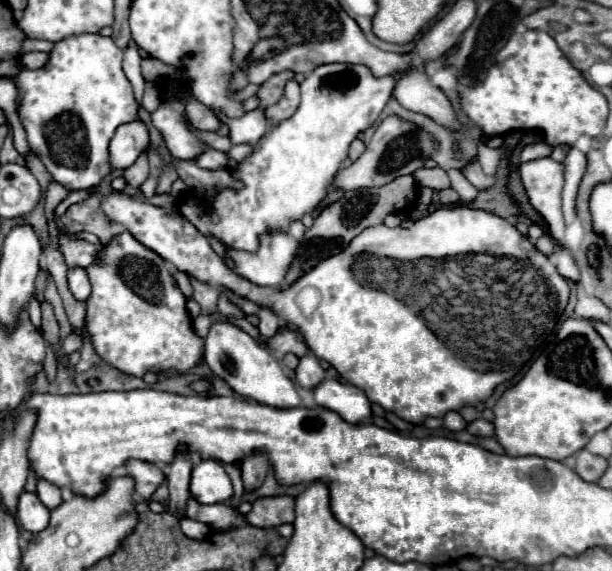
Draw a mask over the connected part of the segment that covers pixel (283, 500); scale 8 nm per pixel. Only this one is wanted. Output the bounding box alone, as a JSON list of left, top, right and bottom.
[247,497,295,527]

